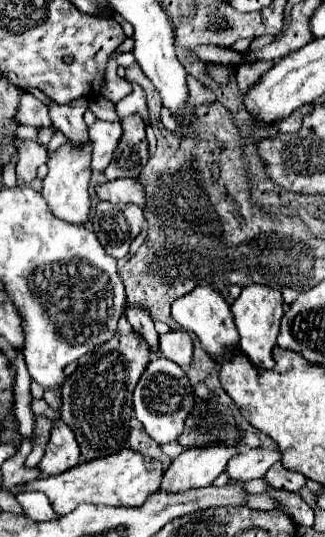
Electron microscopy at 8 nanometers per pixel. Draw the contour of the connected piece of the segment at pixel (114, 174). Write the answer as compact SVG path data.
M139 115L121 119L123 137L113 153L111 163L103 171L109 181L121 177L137 177L149 159L149 143L145 137L145 121Z

